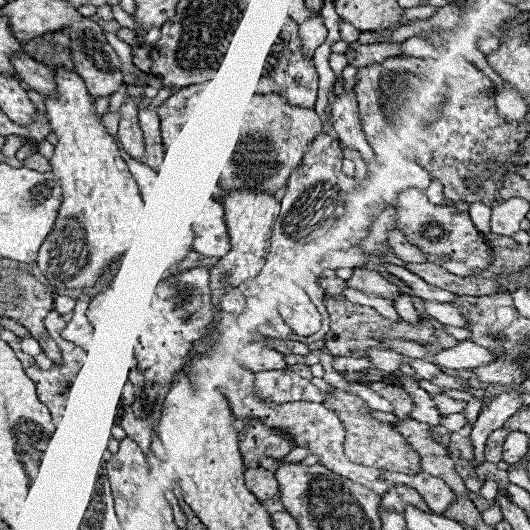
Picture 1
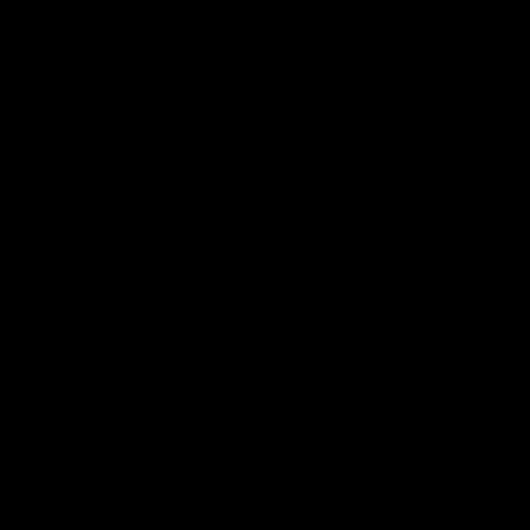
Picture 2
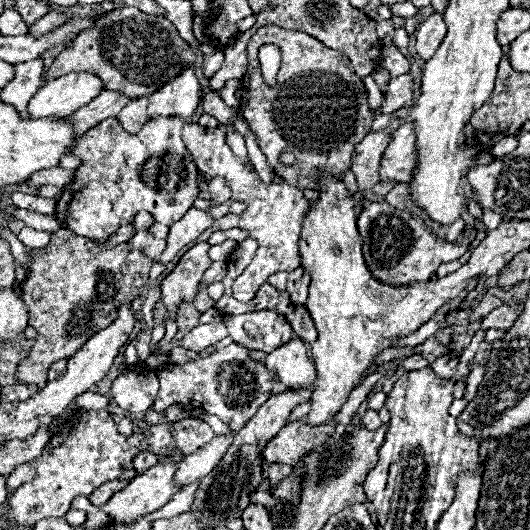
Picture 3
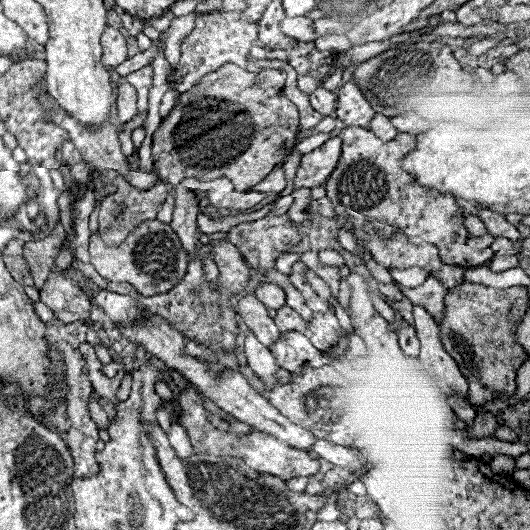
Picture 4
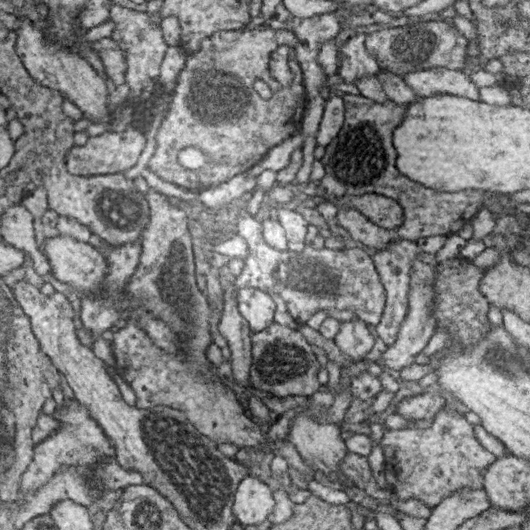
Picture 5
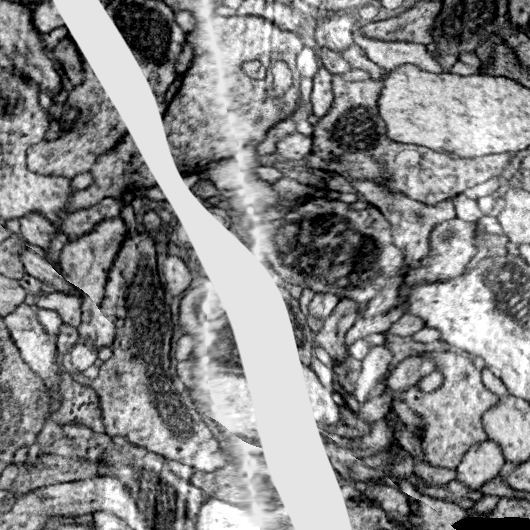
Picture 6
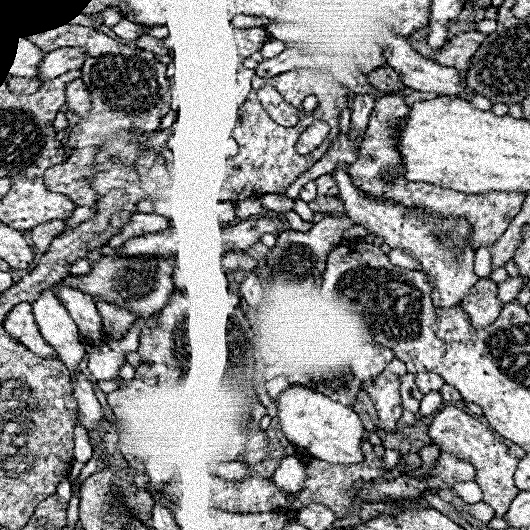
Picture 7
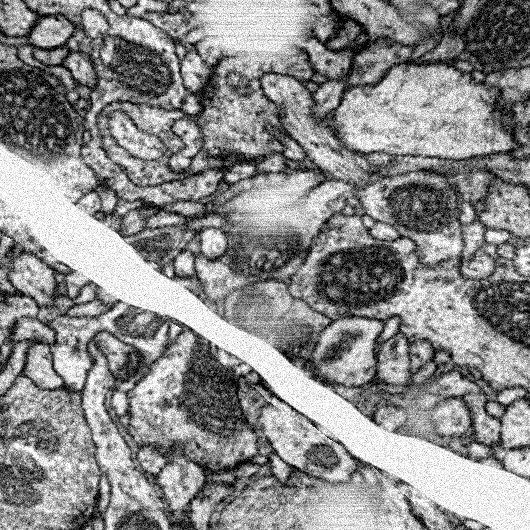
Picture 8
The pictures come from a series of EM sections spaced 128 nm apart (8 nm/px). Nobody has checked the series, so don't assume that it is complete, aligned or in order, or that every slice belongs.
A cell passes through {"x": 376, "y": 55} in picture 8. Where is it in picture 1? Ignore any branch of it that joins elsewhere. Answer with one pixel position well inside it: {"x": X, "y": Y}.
{"x": 446, "y": 235}

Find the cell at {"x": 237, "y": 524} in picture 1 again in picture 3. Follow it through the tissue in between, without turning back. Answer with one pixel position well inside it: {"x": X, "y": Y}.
{"x": 356, "y": 317}

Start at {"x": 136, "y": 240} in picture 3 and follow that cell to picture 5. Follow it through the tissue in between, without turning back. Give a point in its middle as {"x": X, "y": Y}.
{"x": 415, "y": 332}

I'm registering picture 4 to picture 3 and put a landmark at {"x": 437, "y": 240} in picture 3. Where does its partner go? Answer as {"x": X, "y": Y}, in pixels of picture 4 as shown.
{"x": 123, "y": 265}

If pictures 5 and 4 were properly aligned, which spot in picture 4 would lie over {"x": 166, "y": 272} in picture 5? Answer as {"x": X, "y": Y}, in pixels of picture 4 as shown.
{"x": 200, "y": 306}

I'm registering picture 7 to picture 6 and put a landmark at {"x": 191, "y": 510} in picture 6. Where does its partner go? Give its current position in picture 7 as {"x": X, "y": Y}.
{"x": 265, "y": 518}

